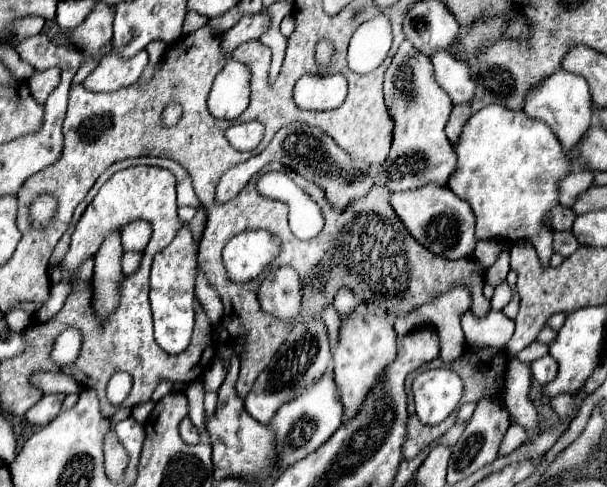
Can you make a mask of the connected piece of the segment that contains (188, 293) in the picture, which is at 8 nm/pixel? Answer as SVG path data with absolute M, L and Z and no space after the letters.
M184 225L178 231L176 239L154 257L152 275L150 275L150 303L154 313L154 337L156 343L166 353L182 353L194 329L196 317L196 275L198 275L198 261L196 261L196 243L192 239L190 229Z

